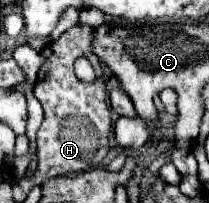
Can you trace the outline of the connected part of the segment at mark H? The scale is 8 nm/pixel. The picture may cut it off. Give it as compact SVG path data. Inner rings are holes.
M77 24L62 33L56 41L46 45L42 51L44 63L38 71L34 95L44 105L44 121L36 133L38 169L32 177L34 185L40 185L58 175L94 169L108 155L108 135L112 119L106 105L106 85L102 79L98 57L92 57L90 61L98 73L94 83L82 83L74 75L74 61L78 57L88 59L88 55L94 55L92 41L93 29L88 25Z

